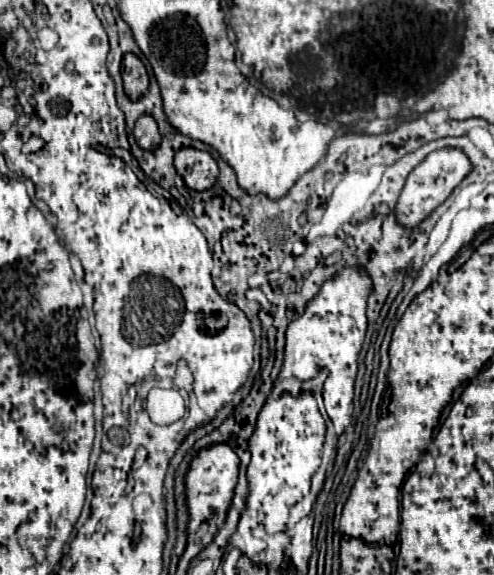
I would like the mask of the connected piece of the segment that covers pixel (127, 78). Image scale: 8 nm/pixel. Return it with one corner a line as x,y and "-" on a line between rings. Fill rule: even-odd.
125,55
123,57
123,87
125,87
125,93
131,101
135,99
141,99
145,95
145,91
149,89
149,75
147,75
147,69
145,65
133,55

